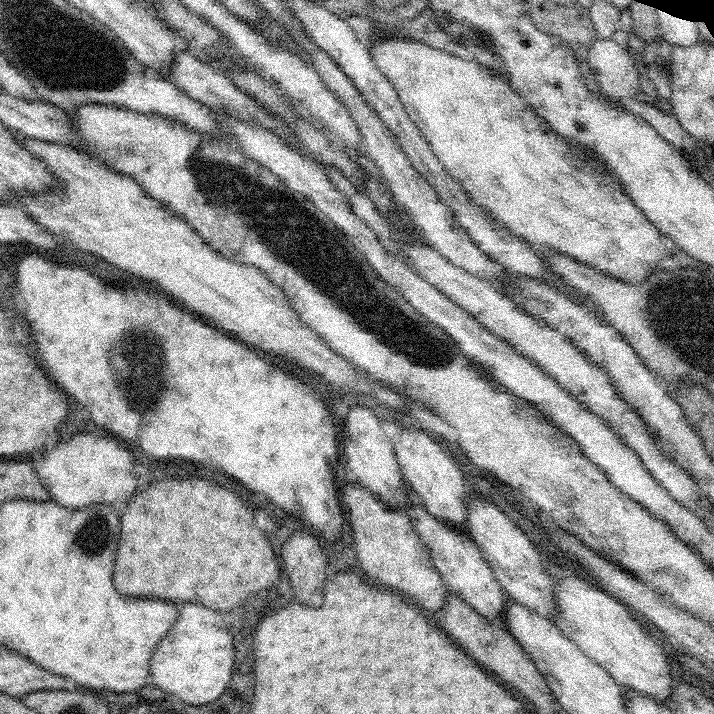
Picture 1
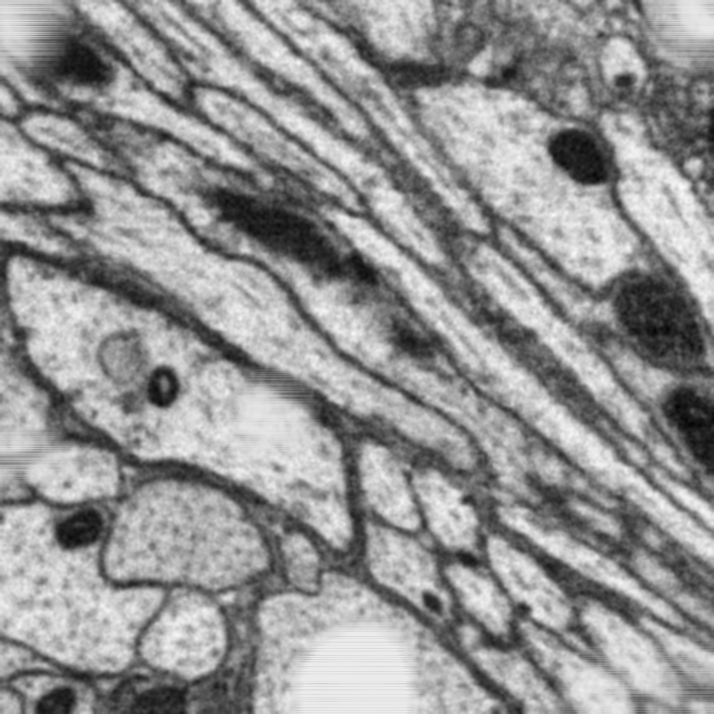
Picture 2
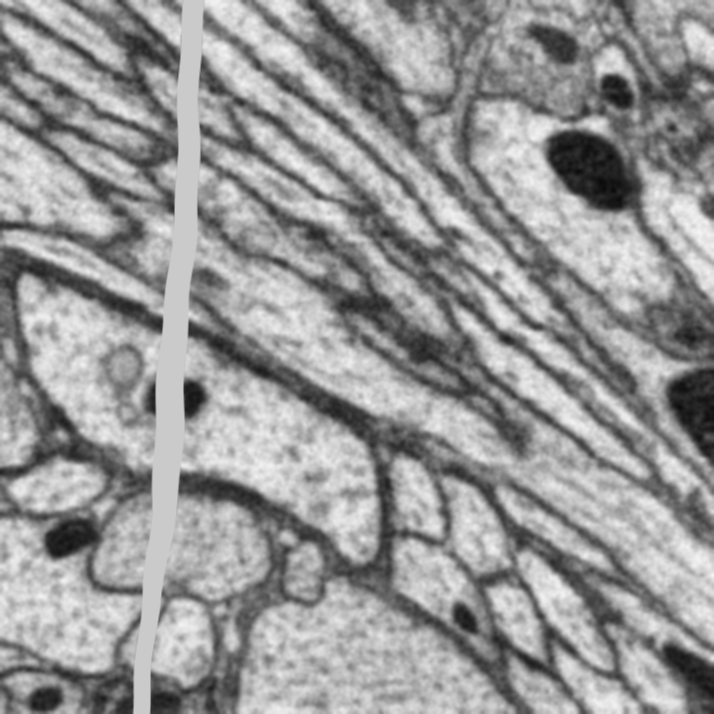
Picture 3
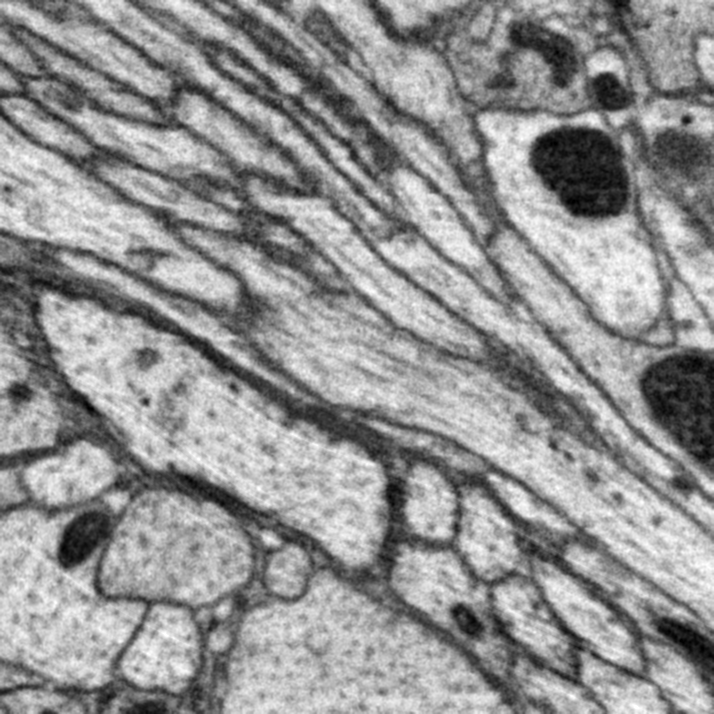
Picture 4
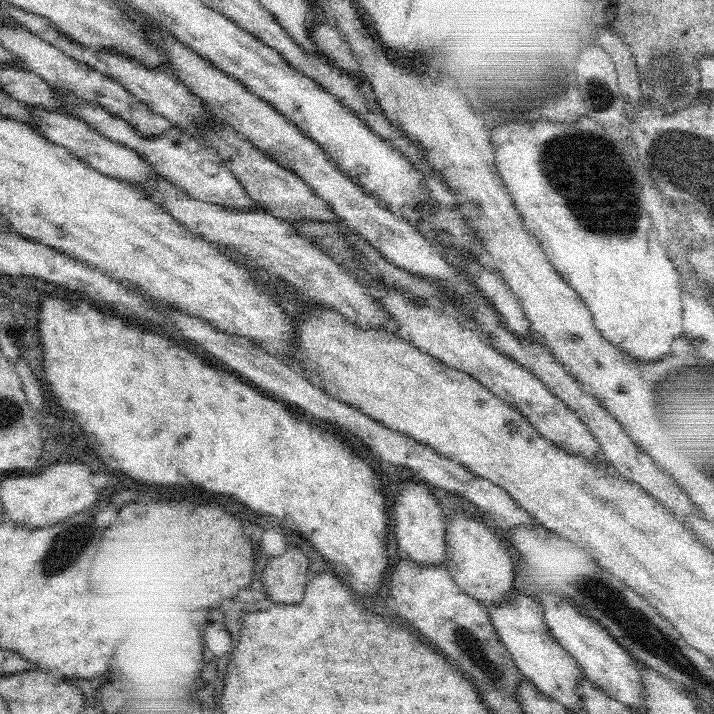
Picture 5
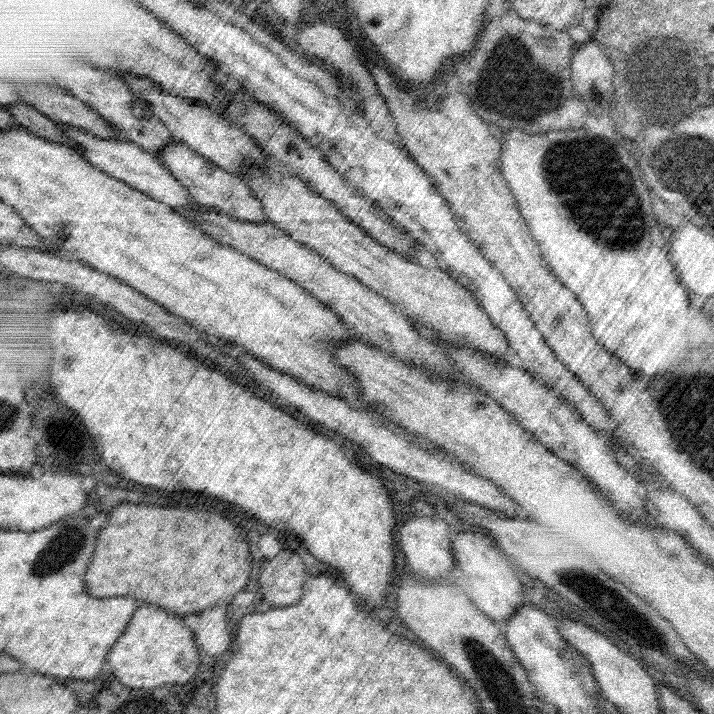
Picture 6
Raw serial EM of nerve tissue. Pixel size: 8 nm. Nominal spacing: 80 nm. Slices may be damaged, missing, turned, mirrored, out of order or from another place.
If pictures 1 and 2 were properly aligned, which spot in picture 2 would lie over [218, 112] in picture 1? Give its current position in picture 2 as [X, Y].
[208, 120]

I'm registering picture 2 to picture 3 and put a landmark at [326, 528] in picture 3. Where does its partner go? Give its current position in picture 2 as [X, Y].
[310, 524]

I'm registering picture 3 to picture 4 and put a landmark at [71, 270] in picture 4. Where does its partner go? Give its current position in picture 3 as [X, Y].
[65, 267]

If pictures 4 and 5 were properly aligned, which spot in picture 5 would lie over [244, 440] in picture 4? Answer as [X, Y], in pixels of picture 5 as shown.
[248, 438]

